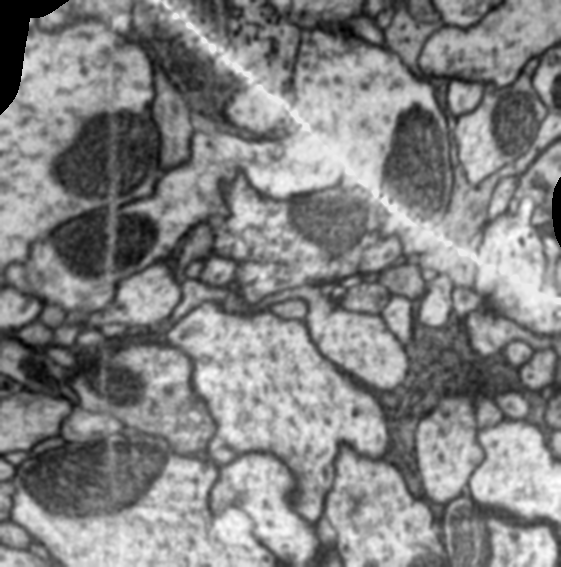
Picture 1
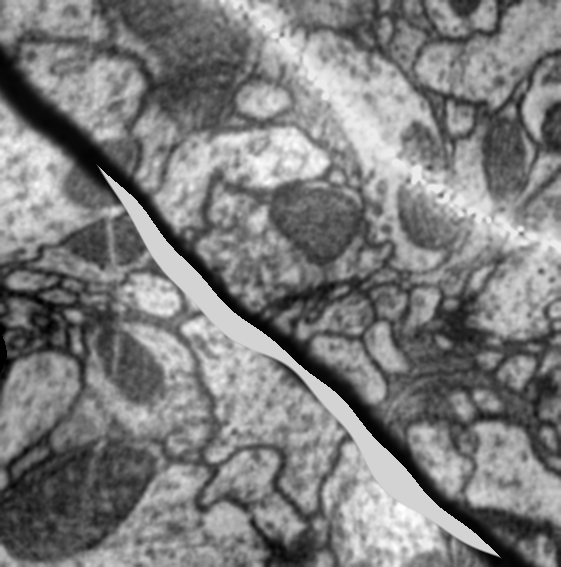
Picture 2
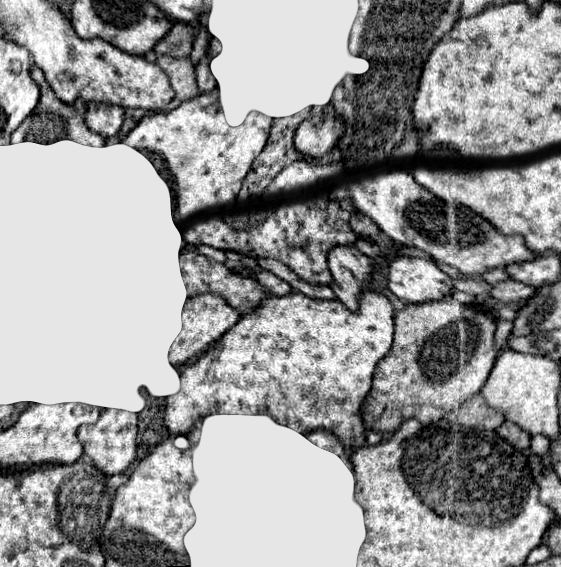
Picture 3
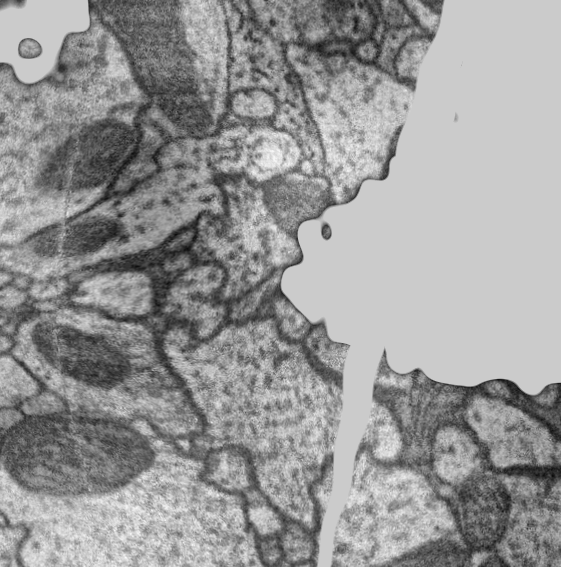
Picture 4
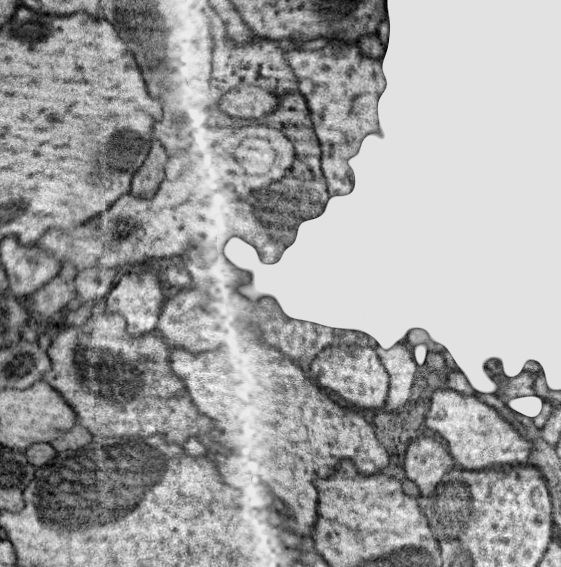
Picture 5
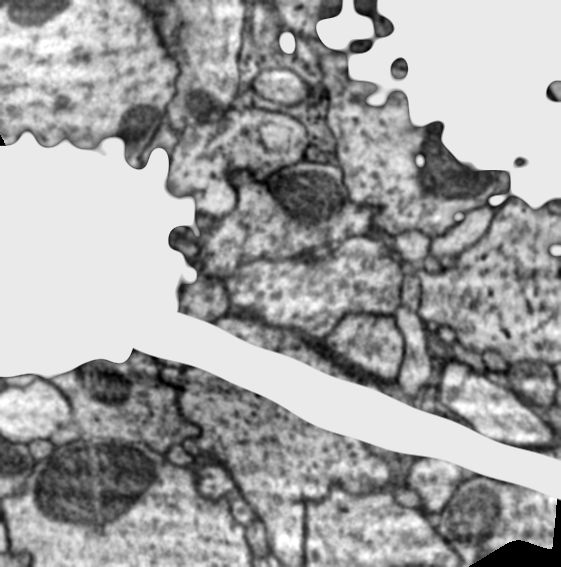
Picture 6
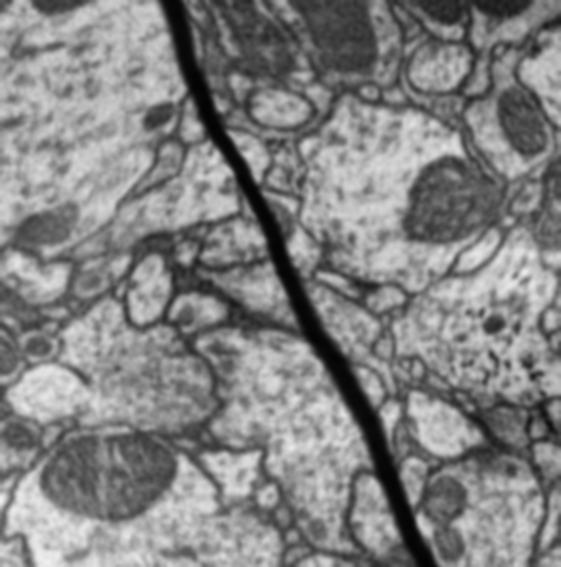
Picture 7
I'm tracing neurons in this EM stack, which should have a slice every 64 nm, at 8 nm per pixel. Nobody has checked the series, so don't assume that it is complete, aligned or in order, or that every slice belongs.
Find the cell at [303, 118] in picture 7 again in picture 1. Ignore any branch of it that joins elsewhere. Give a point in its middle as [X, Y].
[257, 111]

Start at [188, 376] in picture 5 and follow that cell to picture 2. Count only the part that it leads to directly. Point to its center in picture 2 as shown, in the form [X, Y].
[280, 380]

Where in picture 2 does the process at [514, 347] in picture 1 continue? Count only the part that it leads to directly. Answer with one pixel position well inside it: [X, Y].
[489, 359]

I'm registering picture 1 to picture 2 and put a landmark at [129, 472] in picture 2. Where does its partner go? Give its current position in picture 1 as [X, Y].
[145, 459]

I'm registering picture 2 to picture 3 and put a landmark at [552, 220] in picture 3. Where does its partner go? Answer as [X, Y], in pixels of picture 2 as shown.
[12, 237]

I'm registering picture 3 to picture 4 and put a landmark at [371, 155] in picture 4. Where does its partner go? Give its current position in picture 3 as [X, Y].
[190, 189]

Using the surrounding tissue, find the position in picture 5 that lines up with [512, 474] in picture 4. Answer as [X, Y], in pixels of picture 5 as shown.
[478, 477]

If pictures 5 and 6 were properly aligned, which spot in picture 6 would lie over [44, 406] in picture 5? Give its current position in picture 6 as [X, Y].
[42, 404]

